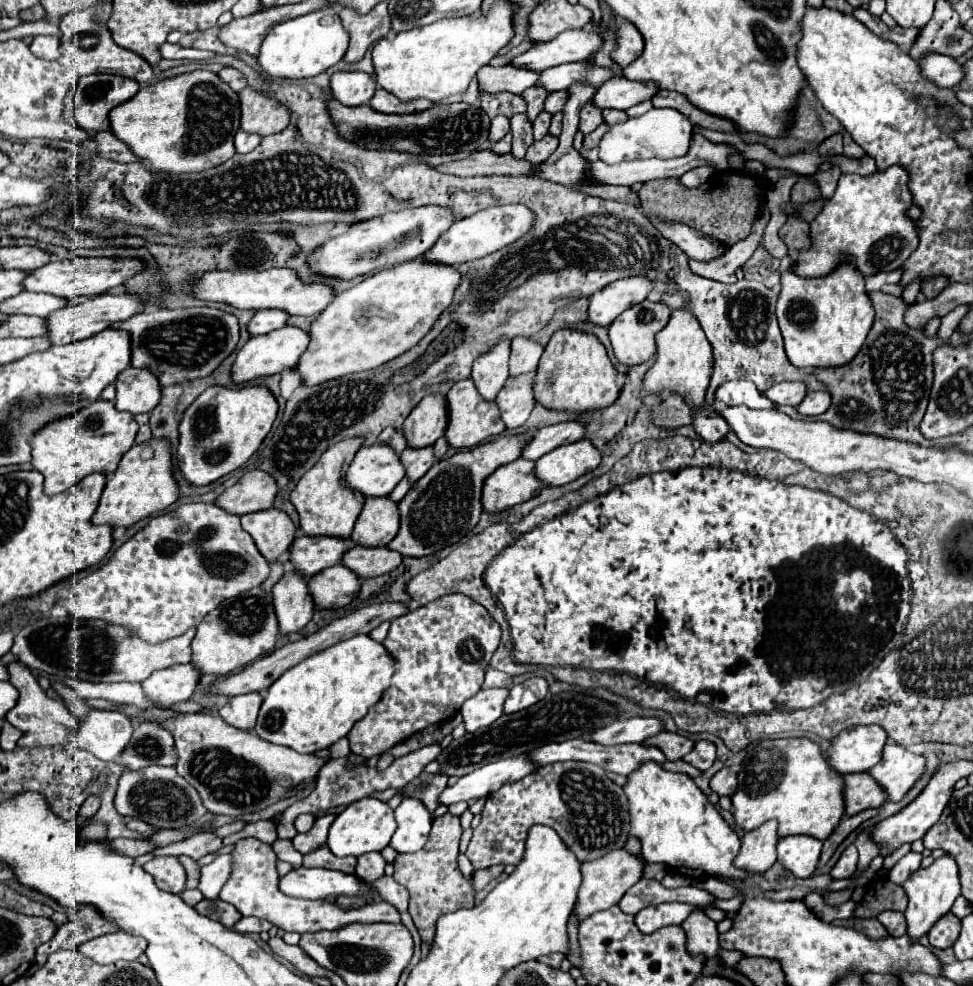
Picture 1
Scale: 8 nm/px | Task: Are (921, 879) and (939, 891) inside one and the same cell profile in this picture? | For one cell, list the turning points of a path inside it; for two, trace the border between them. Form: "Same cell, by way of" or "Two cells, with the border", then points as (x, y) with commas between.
Same cell, by way of (930, 885)

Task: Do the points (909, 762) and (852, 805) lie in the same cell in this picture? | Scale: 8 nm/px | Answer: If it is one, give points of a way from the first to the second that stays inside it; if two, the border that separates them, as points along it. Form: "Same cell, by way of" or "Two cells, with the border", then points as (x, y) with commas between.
Two cells, with the border (867, 772), (880, 785), (882, 792), (886, 793), (886, 802)

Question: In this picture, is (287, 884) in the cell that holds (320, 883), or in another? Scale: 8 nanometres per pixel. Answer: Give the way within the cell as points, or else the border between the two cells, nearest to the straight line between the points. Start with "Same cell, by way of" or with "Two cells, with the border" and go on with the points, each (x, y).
Same cell, by way of (304, 887)

